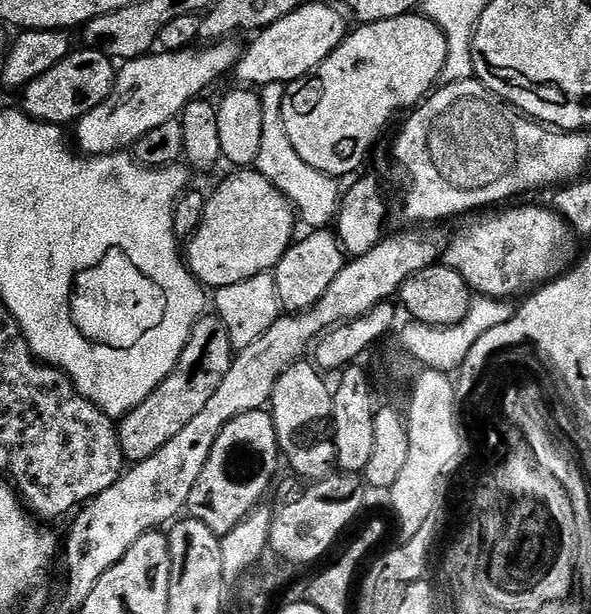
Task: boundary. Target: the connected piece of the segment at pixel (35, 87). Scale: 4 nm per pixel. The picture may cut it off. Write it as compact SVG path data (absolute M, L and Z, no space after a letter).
M73 50L62 61L58 61L50 73L42 73L38 81L24 88L22 110L25 115L41 119L43 123L72 125L90 113L90 109L102 105L106 97L110 97L116 84L117 64L97 51L79 50Z

